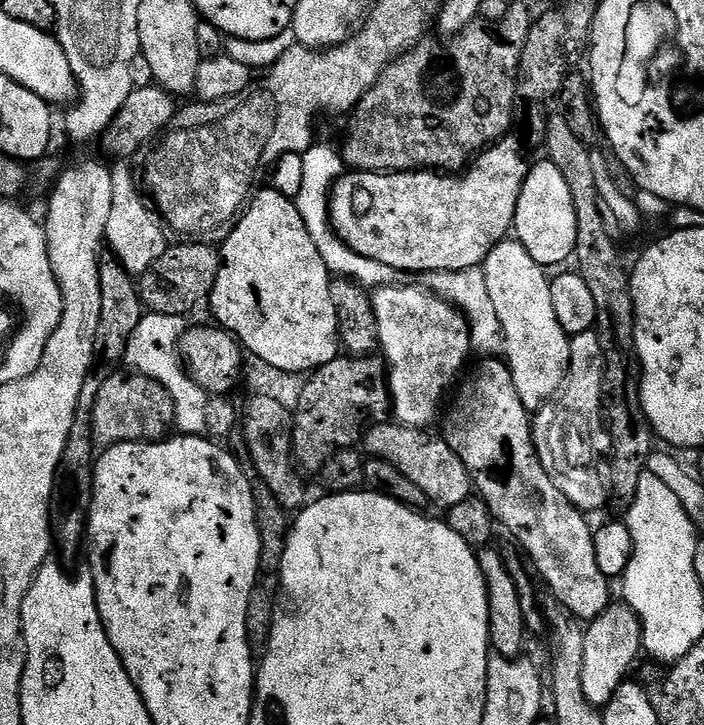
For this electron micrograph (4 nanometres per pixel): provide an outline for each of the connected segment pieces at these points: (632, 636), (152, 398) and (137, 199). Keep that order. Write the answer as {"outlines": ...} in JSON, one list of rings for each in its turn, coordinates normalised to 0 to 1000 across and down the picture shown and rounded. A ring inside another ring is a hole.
{"outlines":[[[[885,830],[865,832],[857,847],[830,866],[830,895],[827,897],[827,957],[844,977],[857,978],[869,967],[869,960],[888,942],[898,914],[912,905],[912,863],[901,841]]],[[[186,510],[170,512],[149,517],[145,538],[139,538],[131,567],[132,608],[152,621],[162,612],[202,612],[234,606],[250,583],[250,567],[241,543],[213,521]]],[[[180,225],[166,226],[170,228],[159,232],[162,276],[156,279],[156,306],[151,306],[148,330],[158,352],[173,361],[183,378],[197,383],[207,372],[213,372],[213,367],[219,367],[219,361],[224,361],[224,356],[230,356],[230,350],[241,341],[241,331],[233,327],[236,314],[229,299],[212,286],[207,276],[205,283],[205,276],[193,261],[193,248],[188,244],[186,234],[176,228]]]]}

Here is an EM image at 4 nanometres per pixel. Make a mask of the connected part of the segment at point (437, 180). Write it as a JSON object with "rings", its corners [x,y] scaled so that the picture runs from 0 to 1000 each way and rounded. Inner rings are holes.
{"rings":[[[723,185],[689,204],[669,222],[668,230],[652,240],[632,240],[624,234],[496,236],[472,258],[467,295],[473,319],[504,350],[547,363],[572,378],[649,375],[682,370],[696,345],[723,330],[733,306],[736,273],[750,244],[753,221],[744,217],[746,206],[730,188]]]}

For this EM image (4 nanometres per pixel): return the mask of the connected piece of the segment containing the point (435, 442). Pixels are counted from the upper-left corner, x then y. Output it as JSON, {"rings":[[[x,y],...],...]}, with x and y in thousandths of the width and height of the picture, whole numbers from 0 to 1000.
{"rings":[[[553,582],[528,590],[517,601],[517,612],[523,617],[521,628],[536,634],[554,637],[554,643],[565,643],[599,681],[615,695],[626,695],[631,703],[642,701],[672,683],[670,655],[662,648],[656,632],[639,621],[639,615],[624,600],[612,601],[612,594],[594,590],[575,590],[572,585]]]}

